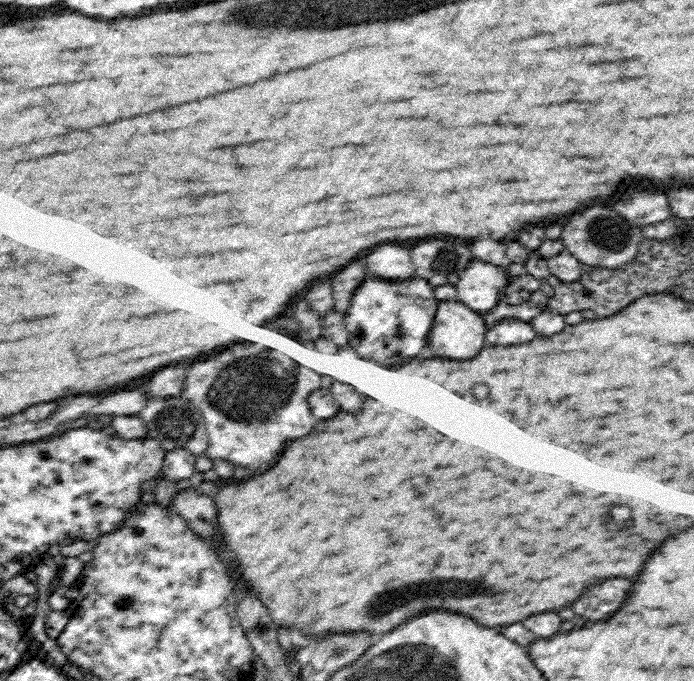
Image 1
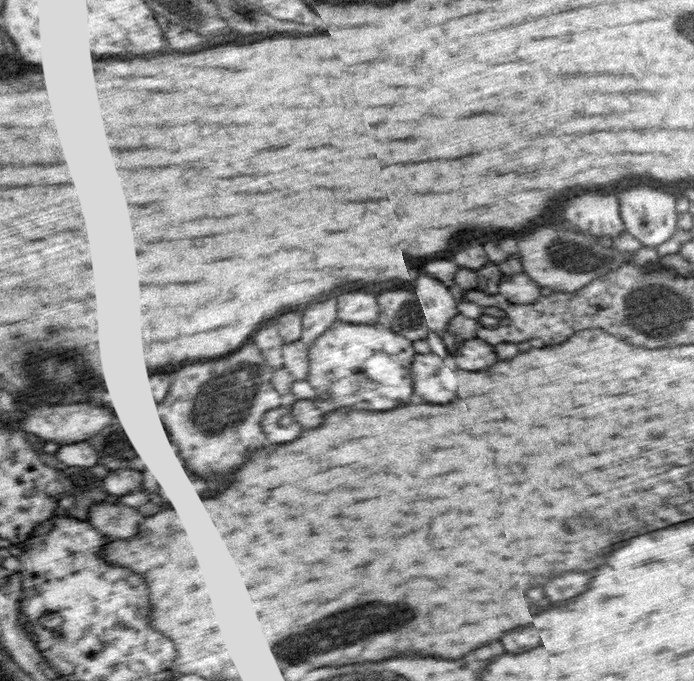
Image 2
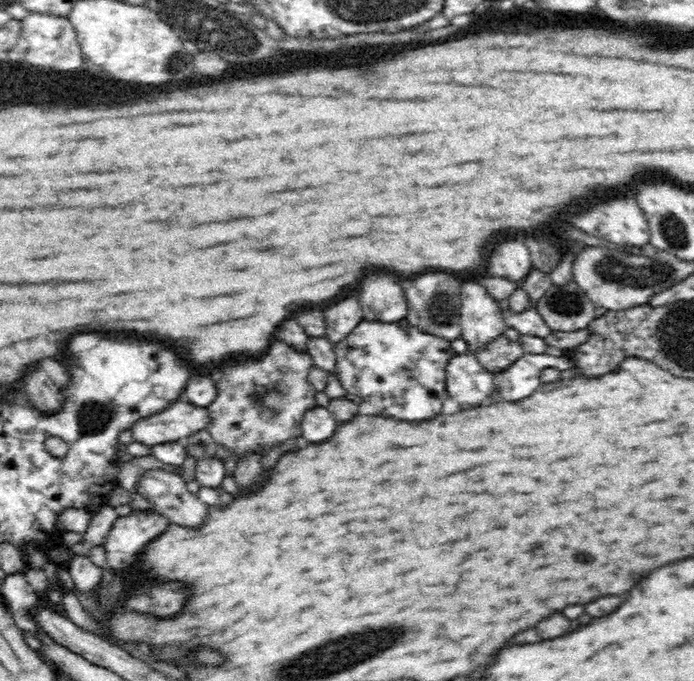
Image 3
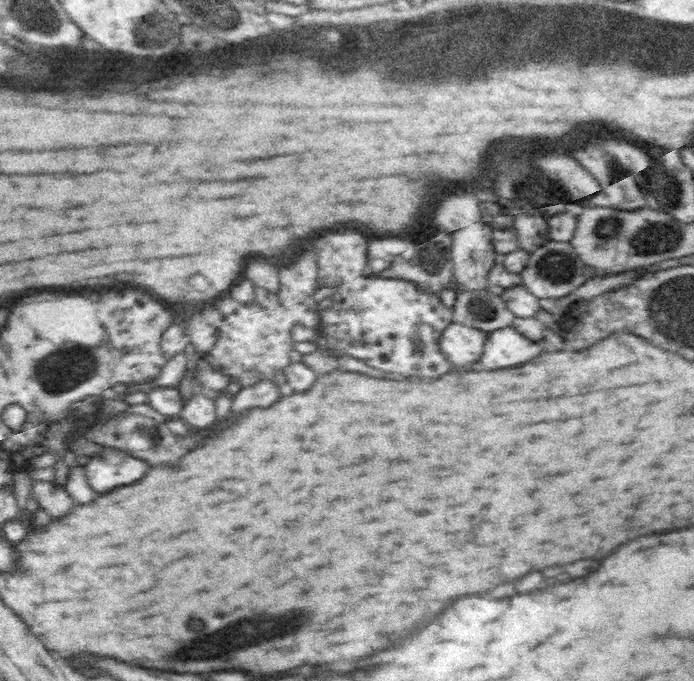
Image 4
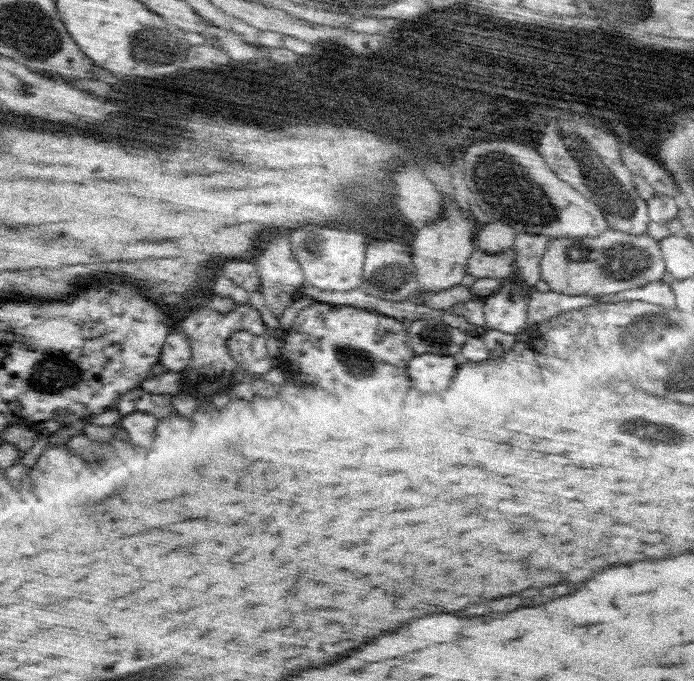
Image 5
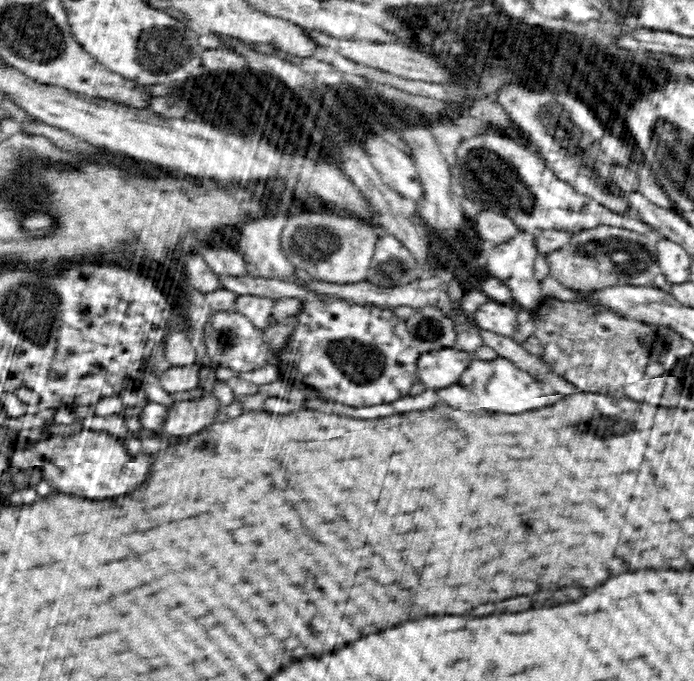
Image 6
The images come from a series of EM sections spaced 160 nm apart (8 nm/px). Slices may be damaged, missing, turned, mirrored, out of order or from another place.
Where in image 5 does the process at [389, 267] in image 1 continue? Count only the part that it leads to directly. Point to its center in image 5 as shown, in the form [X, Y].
[331, 259]

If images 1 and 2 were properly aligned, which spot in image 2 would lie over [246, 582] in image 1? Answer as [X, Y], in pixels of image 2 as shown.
[180, 599]

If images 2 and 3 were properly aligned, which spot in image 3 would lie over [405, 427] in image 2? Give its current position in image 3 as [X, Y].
[428, 433]

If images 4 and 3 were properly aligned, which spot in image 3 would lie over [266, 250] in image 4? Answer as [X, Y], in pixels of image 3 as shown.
[307, 280]

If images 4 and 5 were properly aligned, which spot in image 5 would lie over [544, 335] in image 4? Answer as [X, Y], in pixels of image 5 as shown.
[500, 365]

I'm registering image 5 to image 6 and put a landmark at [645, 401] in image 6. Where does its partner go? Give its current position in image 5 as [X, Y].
[640, 400]

